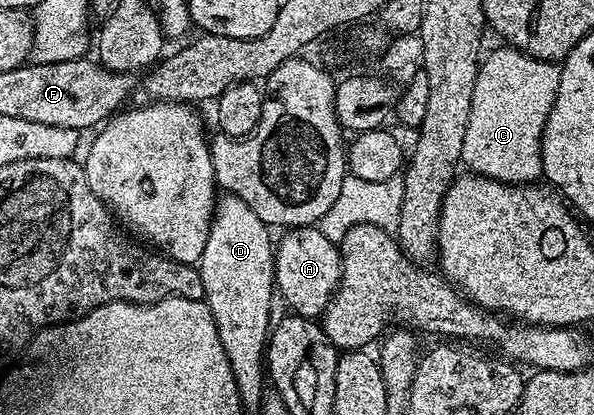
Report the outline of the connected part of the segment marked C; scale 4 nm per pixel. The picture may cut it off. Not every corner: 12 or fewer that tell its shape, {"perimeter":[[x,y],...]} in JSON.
{"perimeter":[[500,45],[481,60],[461,162],[526,185],[560,67]]}

